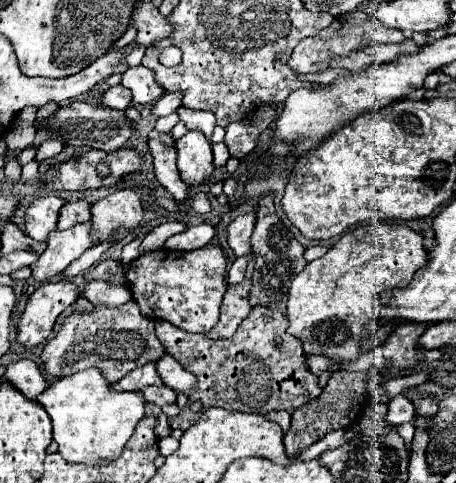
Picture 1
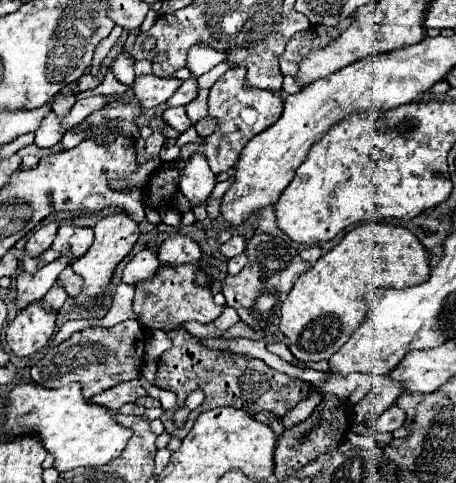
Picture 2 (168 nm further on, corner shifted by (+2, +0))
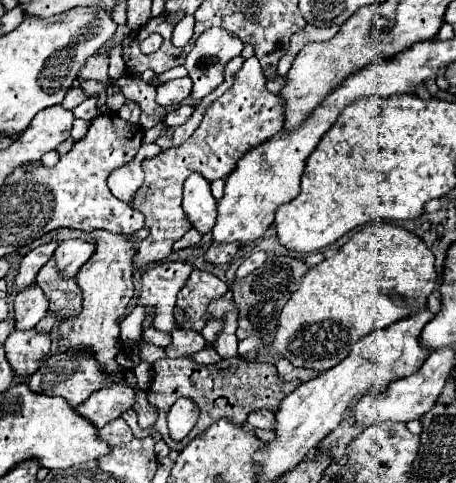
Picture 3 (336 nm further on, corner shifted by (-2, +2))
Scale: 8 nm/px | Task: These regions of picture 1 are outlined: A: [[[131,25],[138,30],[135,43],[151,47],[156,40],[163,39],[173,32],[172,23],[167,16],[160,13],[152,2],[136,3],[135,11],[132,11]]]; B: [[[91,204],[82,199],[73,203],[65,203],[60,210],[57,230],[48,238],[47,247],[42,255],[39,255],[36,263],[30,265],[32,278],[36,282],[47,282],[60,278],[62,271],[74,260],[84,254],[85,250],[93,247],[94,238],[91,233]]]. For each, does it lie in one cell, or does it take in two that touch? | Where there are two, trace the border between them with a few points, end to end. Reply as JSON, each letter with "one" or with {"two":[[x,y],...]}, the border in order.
{"A":"one","B":{"two":[[90,222],[76,223],[67,229],[57,229]]}}

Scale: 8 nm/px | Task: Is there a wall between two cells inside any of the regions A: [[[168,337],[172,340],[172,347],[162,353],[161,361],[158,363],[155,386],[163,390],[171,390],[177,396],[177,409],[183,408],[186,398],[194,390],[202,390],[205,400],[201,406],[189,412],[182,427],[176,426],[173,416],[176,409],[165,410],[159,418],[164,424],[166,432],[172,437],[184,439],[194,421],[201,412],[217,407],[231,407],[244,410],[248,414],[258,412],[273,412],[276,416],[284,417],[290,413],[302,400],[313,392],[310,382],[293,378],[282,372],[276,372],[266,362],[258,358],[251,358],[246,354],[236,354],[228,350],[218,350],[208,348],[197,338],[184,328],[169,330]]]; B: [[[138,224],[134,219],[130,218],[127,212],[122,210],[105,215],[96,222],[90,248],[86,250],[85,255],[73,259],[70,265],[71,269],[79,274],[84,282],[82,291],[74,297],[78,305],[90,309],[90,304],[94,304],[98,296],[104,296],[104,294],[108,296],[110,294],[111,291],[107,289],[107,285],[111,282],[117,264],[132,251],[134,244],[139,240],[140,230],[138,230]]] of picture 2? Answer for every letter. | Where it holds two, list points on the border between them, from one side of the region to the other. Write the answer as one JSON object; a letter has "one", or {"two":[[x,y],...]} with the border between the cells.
{"A":"one","B":"one"}

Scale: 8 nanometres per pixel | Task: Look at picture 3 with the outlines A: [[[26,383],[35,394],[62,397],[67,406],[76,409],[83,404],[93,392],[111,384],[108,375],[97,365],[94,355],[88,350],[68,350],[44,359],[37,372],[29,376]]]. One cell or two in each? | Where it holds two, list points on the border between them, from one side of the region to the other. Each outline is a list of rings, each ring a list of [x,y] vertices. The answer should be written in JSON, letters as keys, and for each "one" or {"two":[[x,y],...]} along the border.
{"A":"one"}

